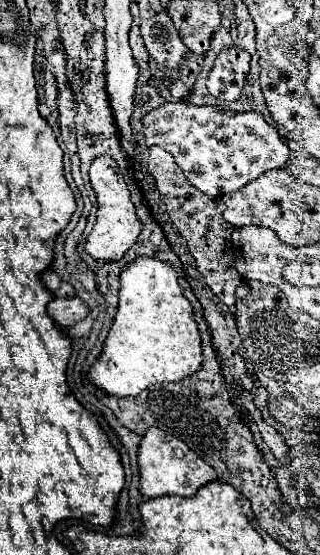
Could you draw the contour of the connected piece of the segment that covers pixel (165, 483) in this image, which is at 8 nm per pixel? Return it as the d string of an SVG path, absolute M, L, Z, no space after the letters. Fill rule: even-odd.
M149 427L139 443L139 457L137 457L139 473L141 473L141 487L139 491L145 497L161 497L161 495L179 495L179 497L191 497L197 493L197 489L203 483L215 481L217 475L215 471L199 459L181 439L173 437L171 433L159 429L159 427Z

